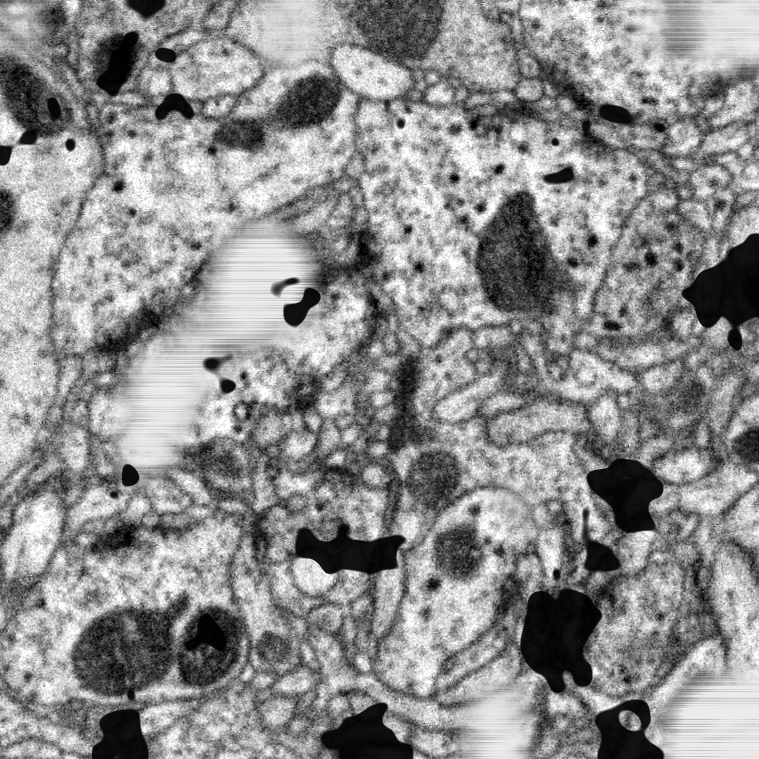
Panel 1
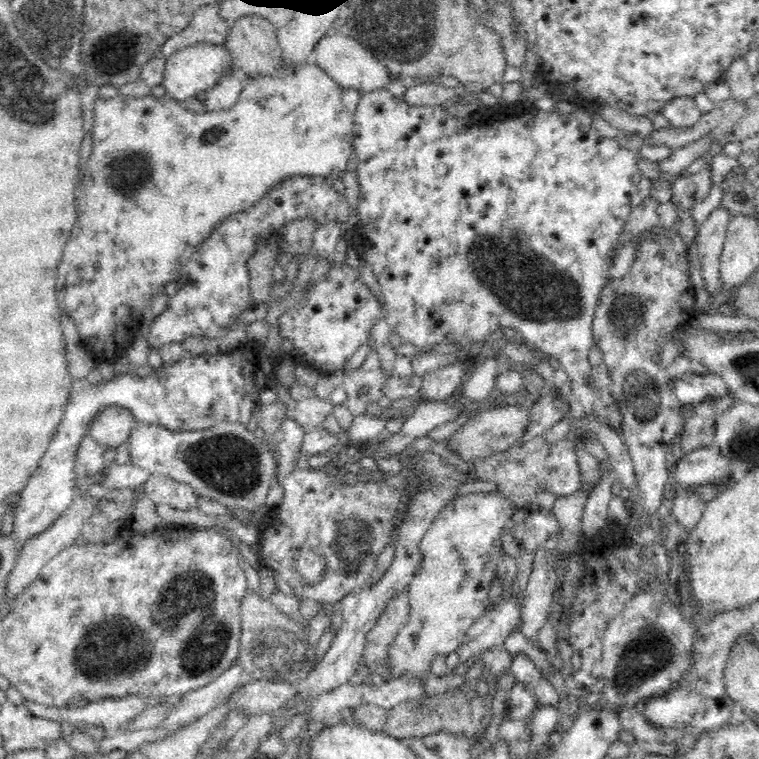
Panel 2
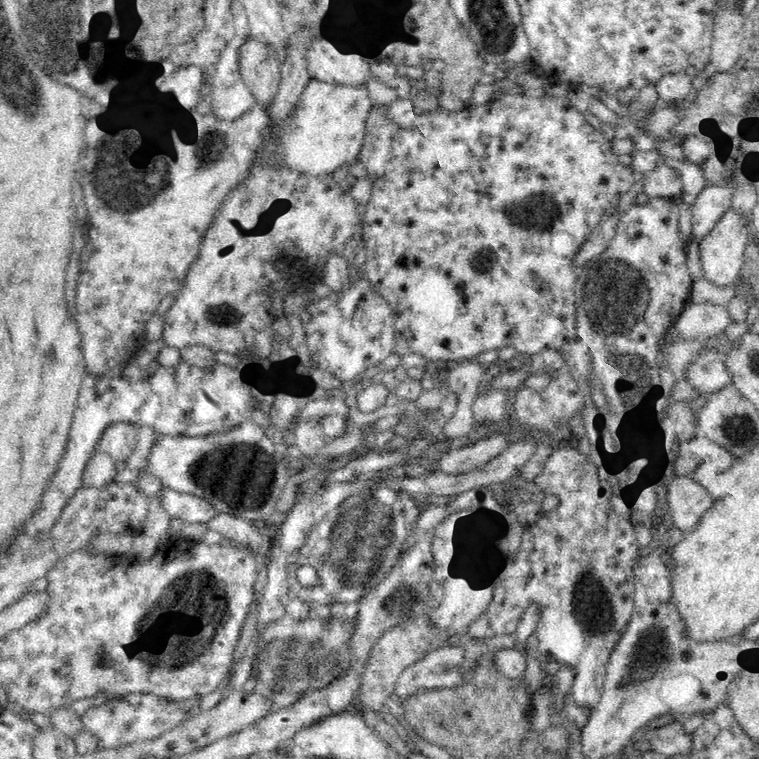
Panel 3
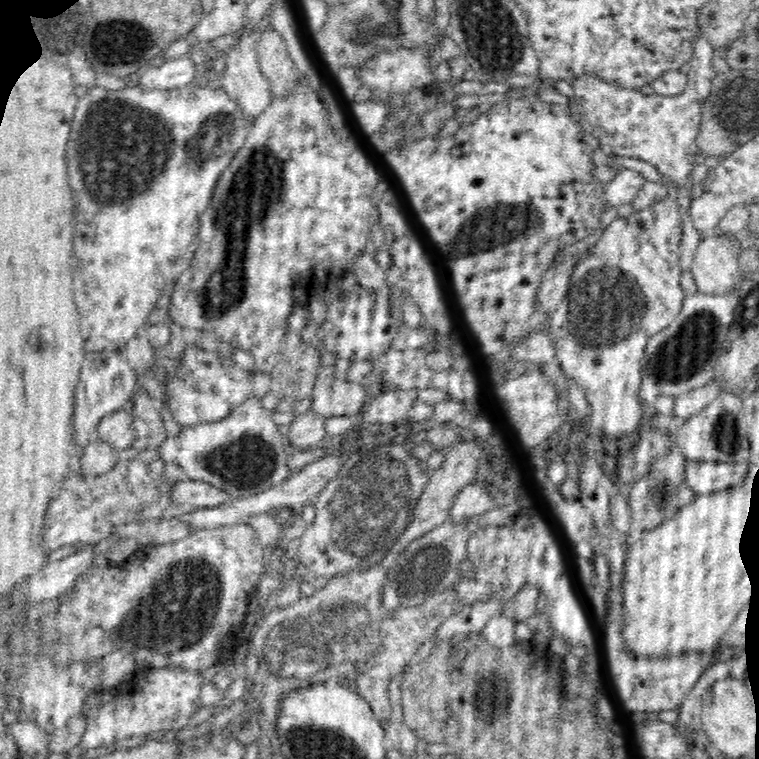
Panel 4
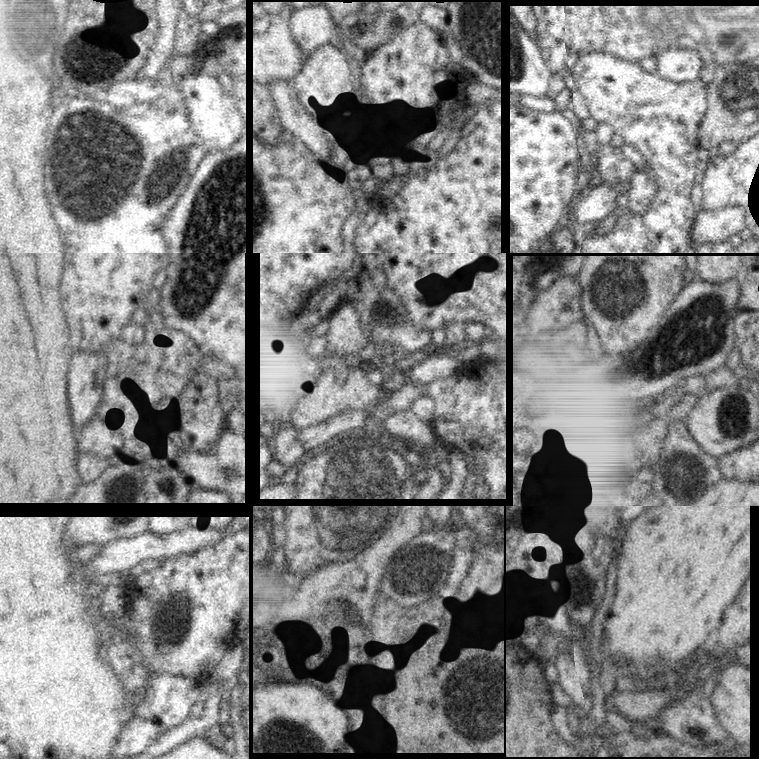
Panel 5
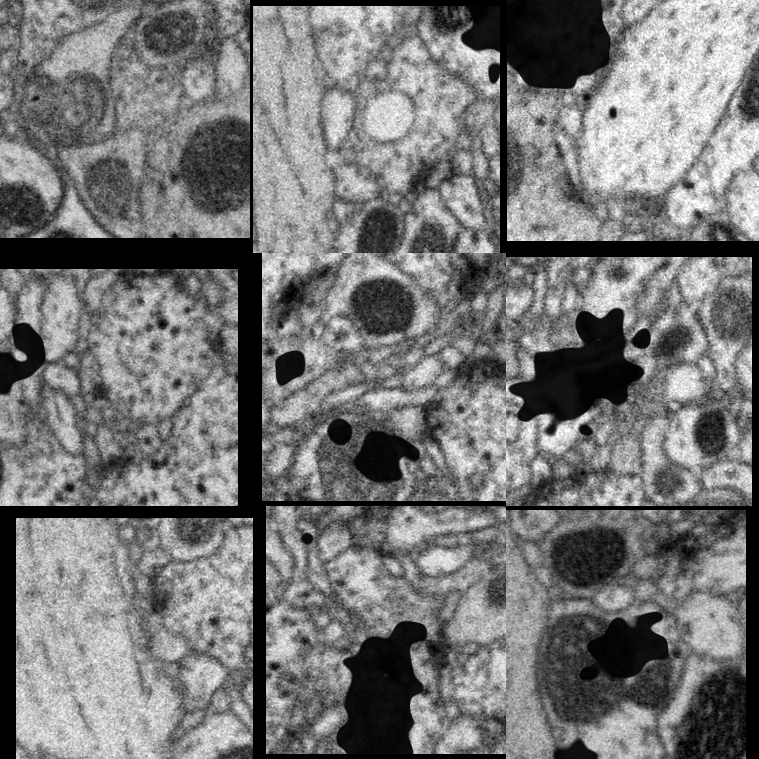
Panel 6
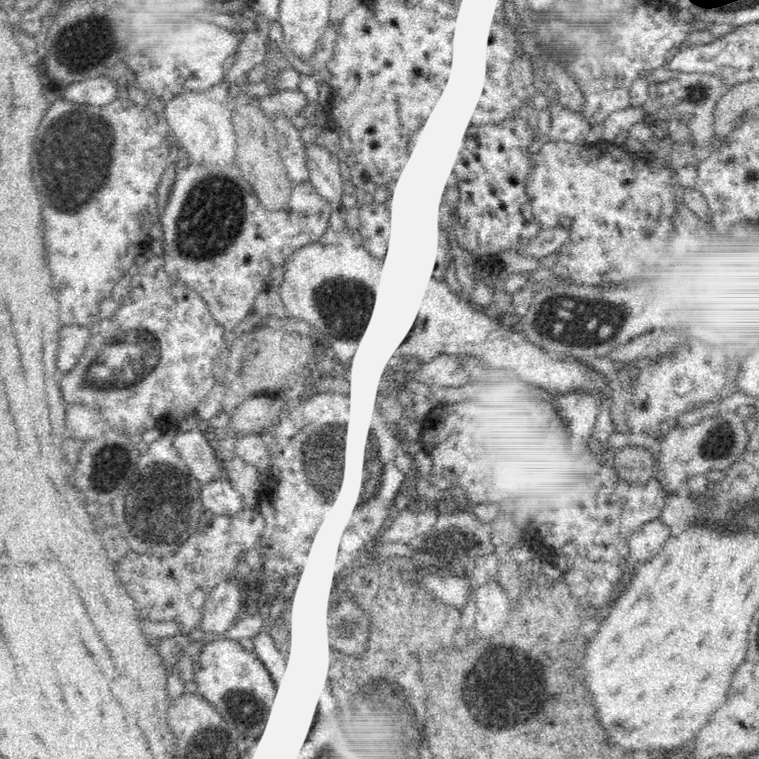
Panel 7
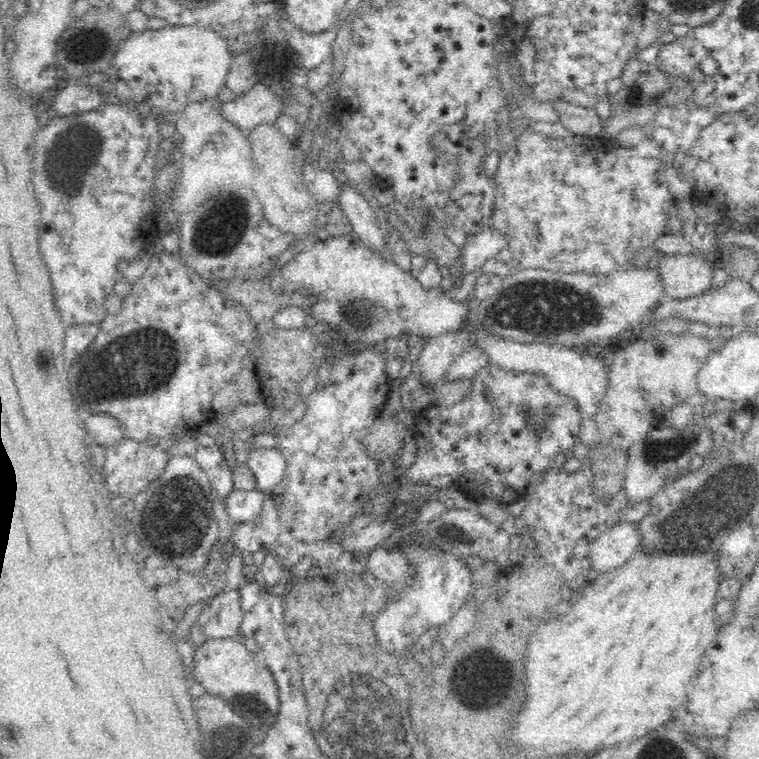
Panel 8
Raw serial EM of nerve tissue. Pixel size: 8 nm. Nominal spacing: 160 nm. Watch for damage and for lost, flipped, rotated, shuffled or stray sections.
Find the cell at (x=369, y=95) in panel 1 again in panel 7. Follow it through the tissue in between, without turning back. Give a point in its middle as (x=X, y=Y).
(x=193, y=55)

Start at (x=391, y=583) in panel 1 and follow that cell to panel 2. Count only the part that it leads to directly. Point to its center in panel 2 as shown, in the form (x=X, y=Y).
(x=383, y=635)

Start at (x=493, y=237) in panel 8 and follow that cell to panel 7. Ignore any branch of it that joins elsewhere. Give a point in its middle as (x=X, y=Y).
(x=549, y=240)

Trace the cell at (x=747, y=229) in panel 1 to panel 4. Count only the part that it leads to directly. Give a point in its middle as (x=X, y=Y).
(x=716, y=265)

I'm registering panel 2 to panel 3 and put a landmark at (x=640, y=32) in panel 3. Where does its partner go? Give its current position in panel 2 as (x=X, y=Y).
(x=648, y=42)

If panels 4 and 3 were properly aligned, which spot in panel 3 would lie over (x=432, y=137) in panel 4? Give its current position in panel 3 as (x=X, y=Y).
(x=437, y=121)

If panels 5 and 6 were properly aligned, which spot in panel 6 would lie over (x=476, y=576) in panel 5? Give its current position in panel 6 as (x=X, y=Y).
(x=222, y=51)

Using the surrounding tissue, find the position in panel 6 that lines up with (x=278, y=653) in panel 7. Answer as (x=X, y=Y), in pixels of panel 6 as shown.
(x=40, y=137)

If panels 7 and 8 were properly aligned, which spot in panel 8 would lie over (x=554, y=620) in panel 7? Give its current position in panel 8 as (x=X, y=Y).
(x=533, y=614)

